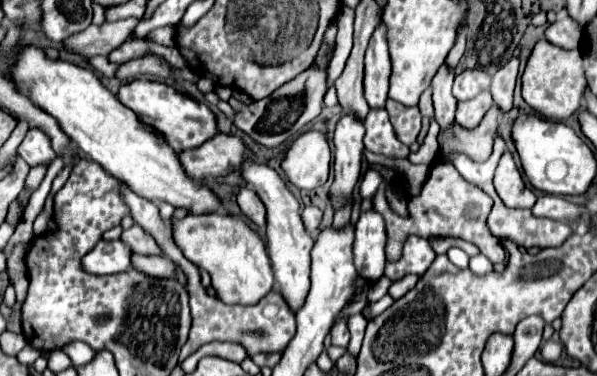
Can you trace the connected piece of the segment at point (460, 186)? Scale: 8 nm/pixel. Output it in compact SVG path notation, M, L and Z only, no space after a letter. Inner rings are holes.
M450 163L434 165L432 171L430 171L434 175L428 175L428 181L424 183L422 193L418 197L408 197L406 199L408 217L398 217L398 213L394 213L390 209L390 203L386 198L386 187L394 184L397 180L395 170L390 169L390 167L384 167L384 165L368 165L368 167L382 175L382 183L380 183L378 191L372 197L372 209L376 213L380 213L384 217L384 221L386 221L386 231L388 231L386 233L386 237L388 237L388 241L386 241L386 257L388 257L388 261L398 261L400 259L402 245L410 235L418 235L418 237L424 237L424 239L428 239L428 237L458 237L458 239L470 241L476 247L480 247L482 253L492 263L504 261L504 257L506 257L504 255L504 247L500 245L500 241L496 237L492 237L486 231L486 217L490 213L492 199L480 187L476 187L476 185L468 183L466 179L462 179ZM440 173L446 173L446 175L440 175ZM480 231L482 231L482 235L480 235Z

